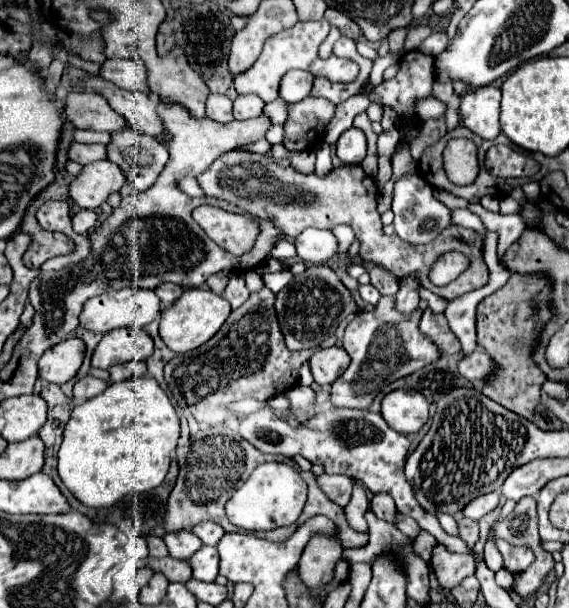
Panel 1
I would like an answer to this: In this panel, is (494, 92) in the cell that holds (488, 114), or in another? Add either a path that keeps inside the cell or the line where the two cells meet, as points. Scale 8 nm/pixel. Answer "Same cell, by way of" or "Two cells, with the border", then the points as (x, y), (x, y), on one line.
Same cell, by way of (481, 98)

